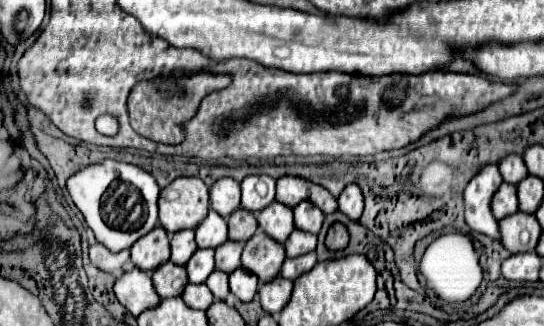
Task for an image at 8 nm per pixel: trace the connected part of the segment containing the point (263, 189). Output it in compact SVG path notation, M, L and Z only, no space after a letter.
M248 175L240 181L240 187L242 187L242 207L248 211L260 211L274 201L276 181L270 175Z

